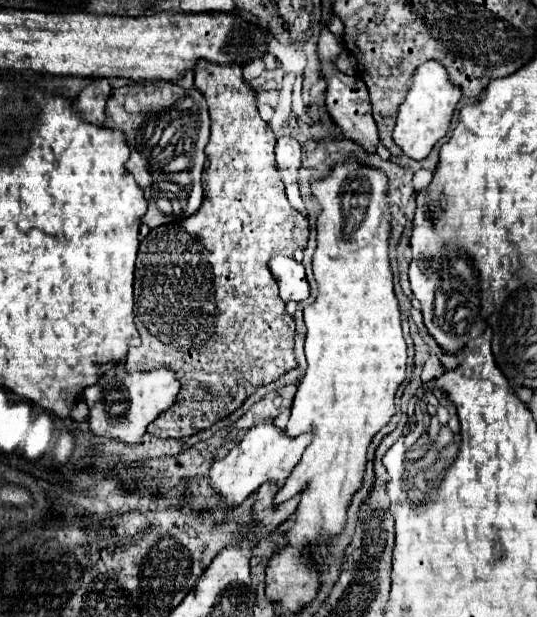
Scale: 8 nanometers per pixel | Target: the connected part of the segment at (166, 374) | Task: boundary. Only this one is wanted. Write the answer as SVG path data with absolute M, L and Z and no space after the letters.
M111 363L99 381L83 391L89 405L89 423L93 433L113 437L125 443L139 443L145 427L163 411L169 409L179 393L179 379L167 365L151 371L127 371L125 363Z

